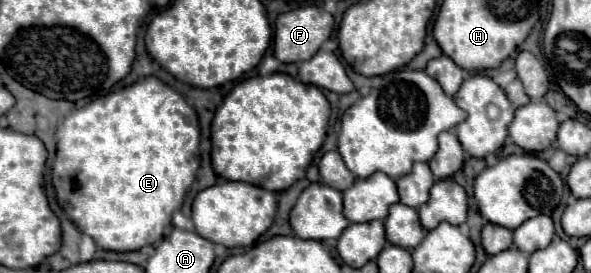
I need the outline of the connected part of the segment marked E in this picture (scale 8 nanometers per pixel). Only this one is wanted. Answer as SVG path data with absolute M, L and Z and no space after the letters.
M149 76L143 82L131 84L129 88L123 88L123 90L109 92L109 94L105 94L105 96L89 102L87 106L79 108L79 110L73 110L63 120L63 124L57 128L57 138L59 138L59 142L57 142L57 160L53 164L53 180L55 180L57 198L59 198L59 202L67 204L67 206L63 206L63 210L69 214L69 218L77 224L77 228L83 234L89 234L99 248L113 250L113 252L139 250L139 248L155 244L155 242L159 242L163 238L165 228L171 226L173 212L181 208L183 198L185 198L189 186L193 184L197 168L199 168L199 116L197 116L195 108L189 106L179 92L175 92L165 82L159 82L155 76Z

